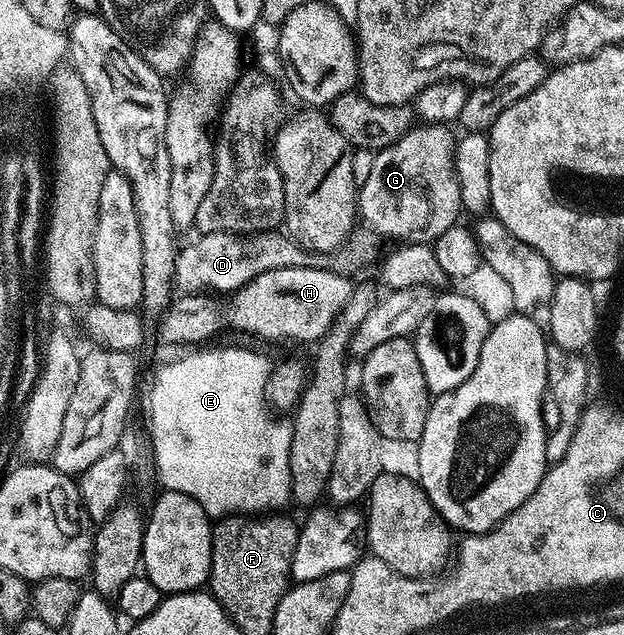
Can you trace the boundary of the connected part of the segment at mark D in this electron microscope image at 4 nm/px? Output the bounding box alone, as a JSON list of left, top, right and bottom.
[172,231,305,296]

